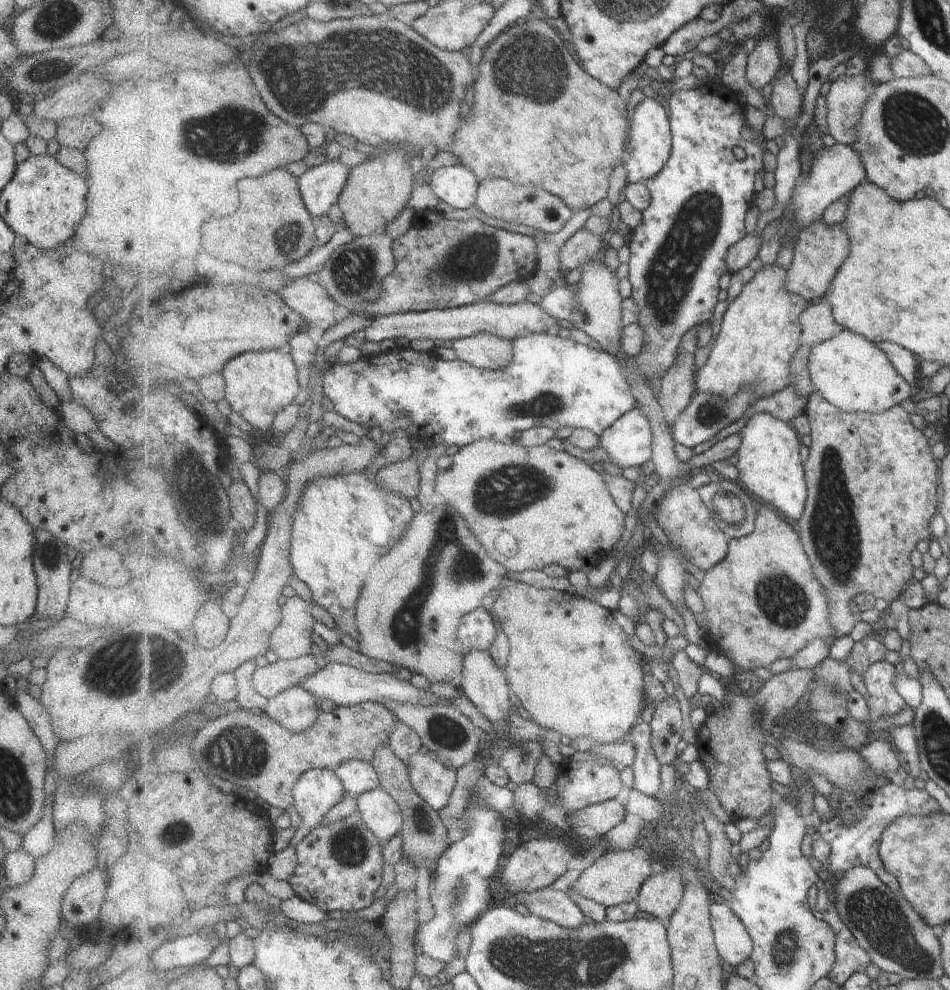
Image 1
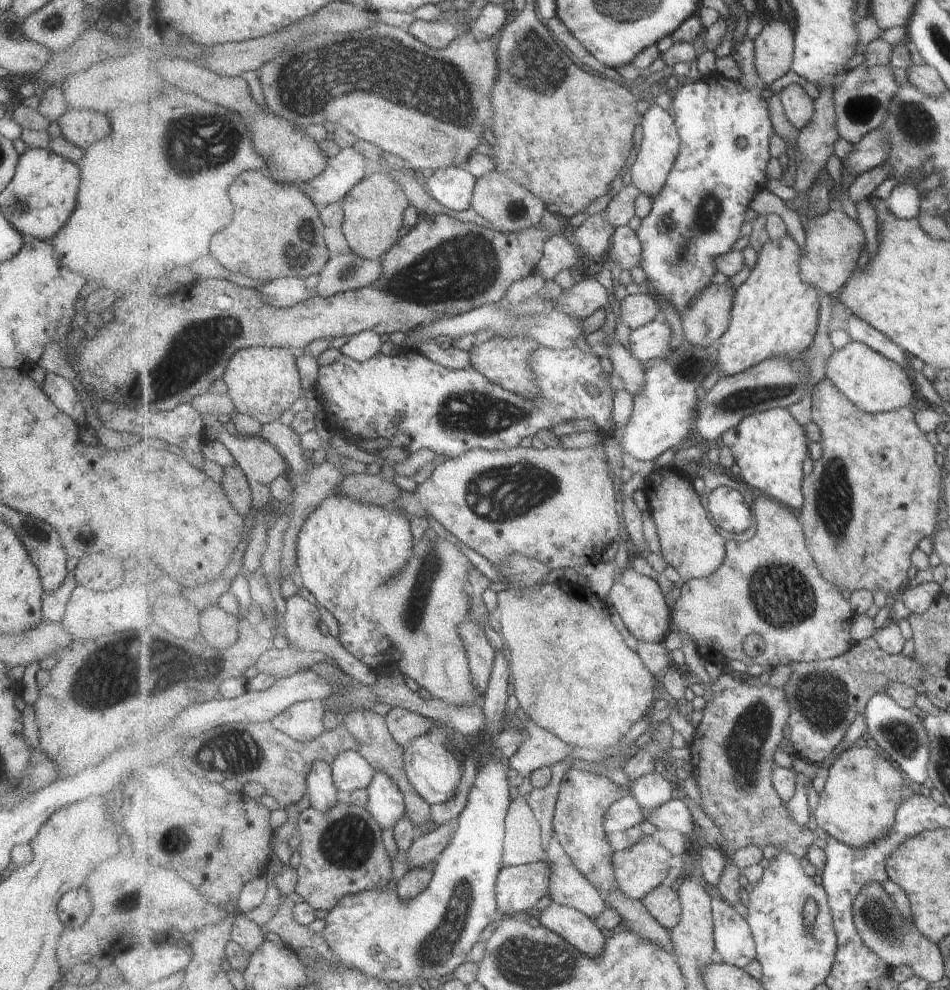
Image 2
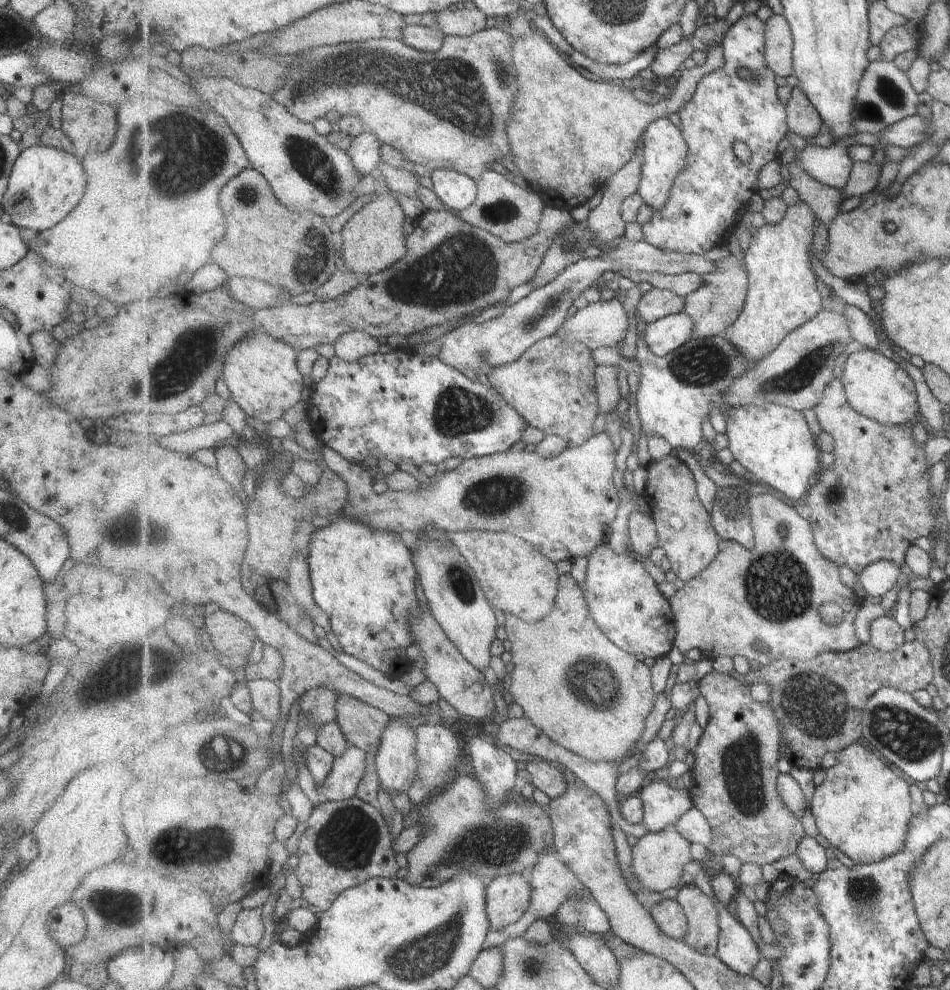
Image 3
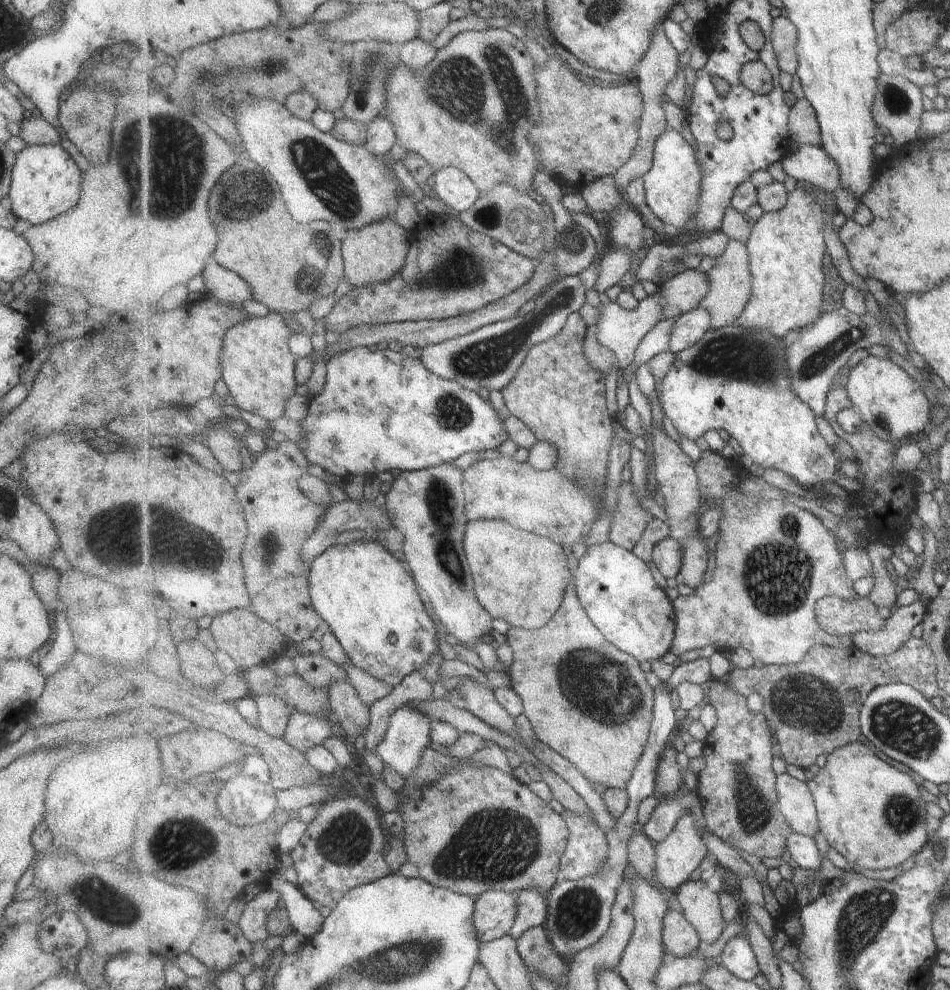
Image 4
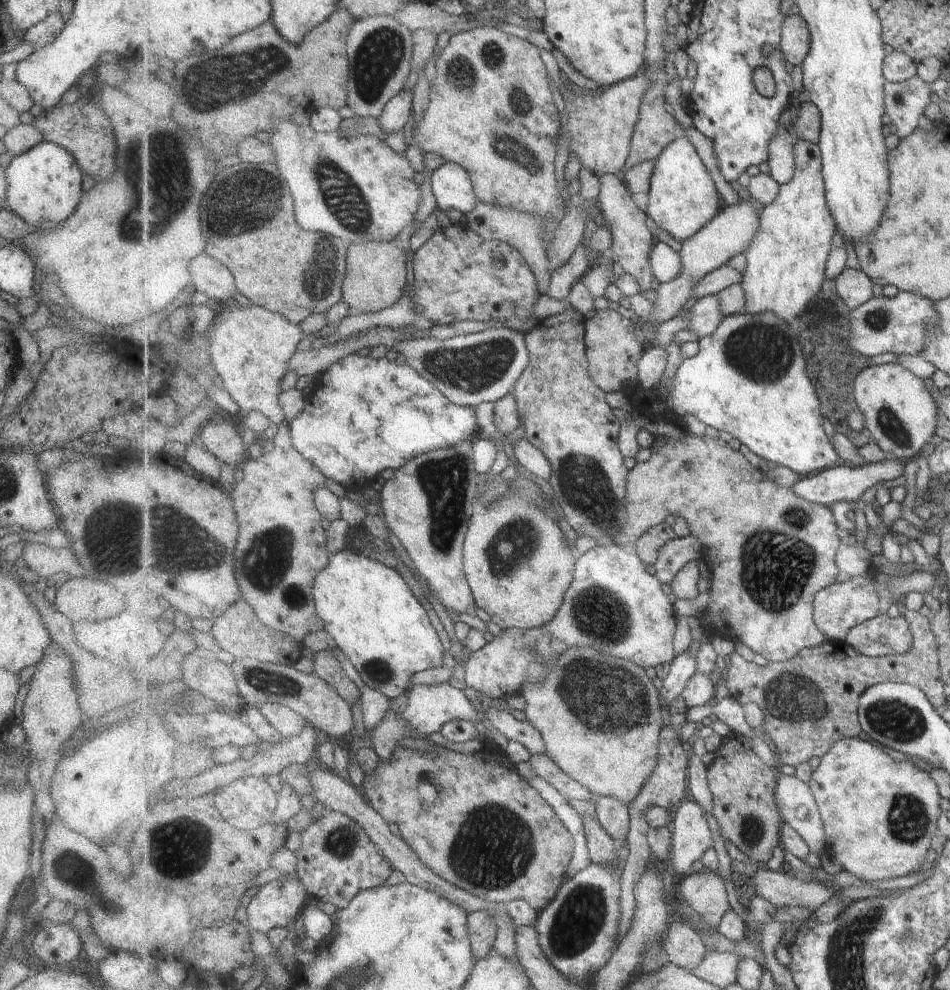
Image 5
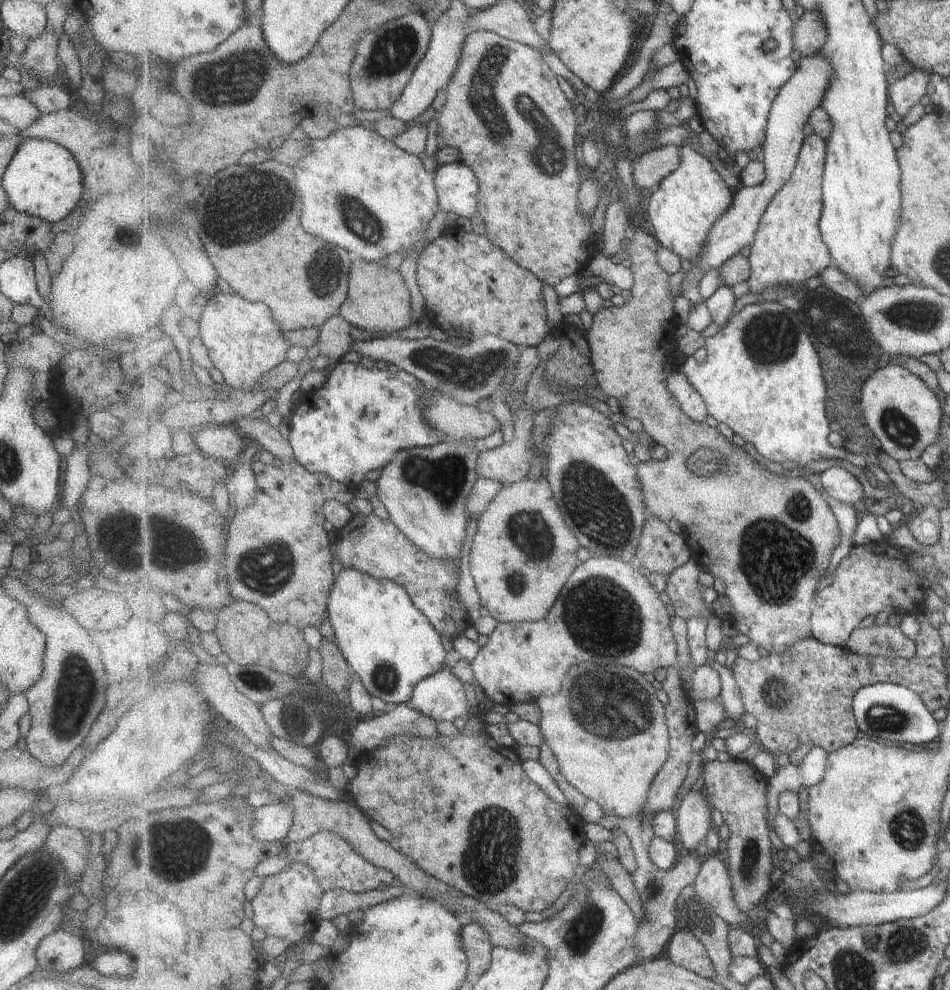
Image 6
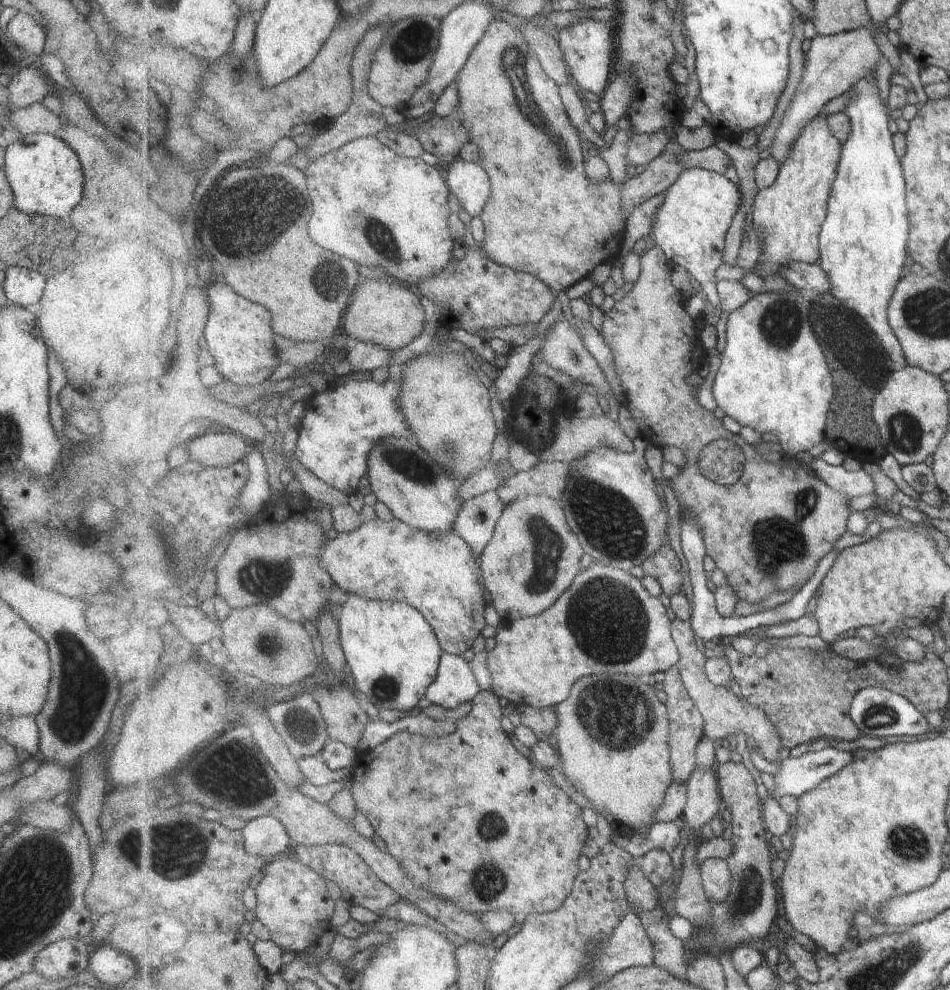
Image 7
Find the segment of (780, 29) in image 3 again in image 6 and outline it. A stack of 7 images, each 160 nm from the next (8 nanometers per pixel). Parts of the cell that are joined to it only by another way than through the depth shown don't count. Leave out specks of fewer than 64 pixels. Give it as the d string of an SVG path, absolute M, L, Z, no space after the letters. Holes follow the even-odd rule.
M818 10L804 11L800 19L794 23L793 32L794 48L800 52L801 57L813 56L815 53L819 53L828 41L829 31L826 27L825 19Z

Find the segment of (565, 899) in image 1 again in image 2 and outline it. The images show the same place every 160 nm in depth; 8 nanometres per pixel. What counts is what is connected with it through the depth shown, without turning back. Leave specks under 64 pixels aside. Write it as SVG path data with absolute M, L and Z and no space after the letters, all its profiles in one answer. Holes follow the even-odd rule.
M552 903L547 910L537 913L536 917L541 924L562 936L585 957L600 959L603 956L607 933L586 914Z

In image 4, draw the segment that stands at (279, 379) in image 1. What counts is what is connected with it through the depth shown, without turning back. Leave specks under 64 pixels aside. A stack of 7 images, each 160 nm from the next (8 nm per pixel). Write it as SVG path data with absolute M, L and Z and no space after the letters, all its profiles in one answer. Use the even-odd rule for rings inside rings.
M268 312L264 317L249 316L249 320L227 332L220 354L222 380L239 409L258 414L267 422L284 416L286 402L295 394L298 385L297 358L289 348L292 334L287 321L276 312Z

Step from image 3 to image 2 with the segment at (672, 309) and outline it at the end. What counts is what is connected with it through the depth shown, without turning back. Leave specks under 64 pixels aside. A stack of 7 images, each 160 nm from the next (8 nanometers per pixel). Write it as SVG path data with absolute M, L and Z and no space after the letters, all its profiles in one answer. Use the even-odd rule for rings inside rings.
M643 290L627 295L621 302L621 320L631 330L661 318L659 304L651 293Z

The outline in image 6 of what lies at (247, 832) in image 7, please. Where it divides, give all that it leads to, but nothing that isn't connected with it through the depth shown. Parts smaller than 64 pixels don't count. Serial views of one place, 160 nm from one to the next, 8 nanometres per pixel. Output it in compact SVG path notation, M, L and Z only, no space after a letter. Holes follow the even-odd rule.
M278 799L270 807L258 810L250 820L256 841L286 843L294 823L294 808L284 799Z

